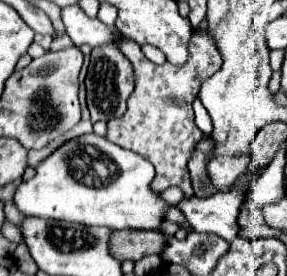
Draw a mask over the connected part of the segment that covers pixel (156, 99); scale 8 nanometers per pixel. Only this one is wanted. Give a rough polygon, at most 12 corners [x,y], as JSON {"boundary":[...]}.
{"boundary":[[208,31],[184,65],[154,65],[128,37],[136,87],[108,139],[146,157],[152,189],[192,197],[204,137],[192,101],[222,57]]}

